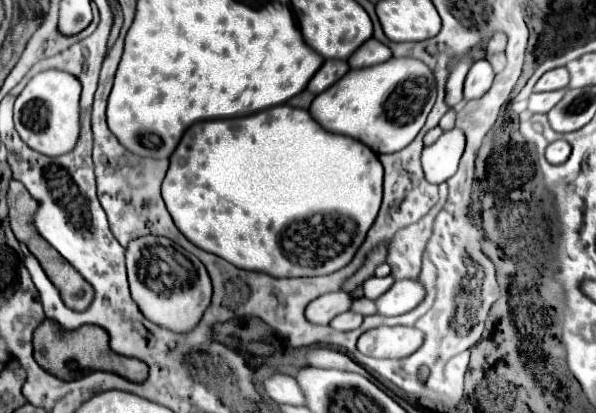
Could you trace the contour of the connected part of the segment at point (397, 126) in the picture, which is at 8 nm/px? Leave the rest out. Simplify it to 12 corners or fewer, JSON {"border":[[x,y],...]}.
{"border":[[423,61],[351,69],[313,99],[323,129],[381,155],[435,103]]}

